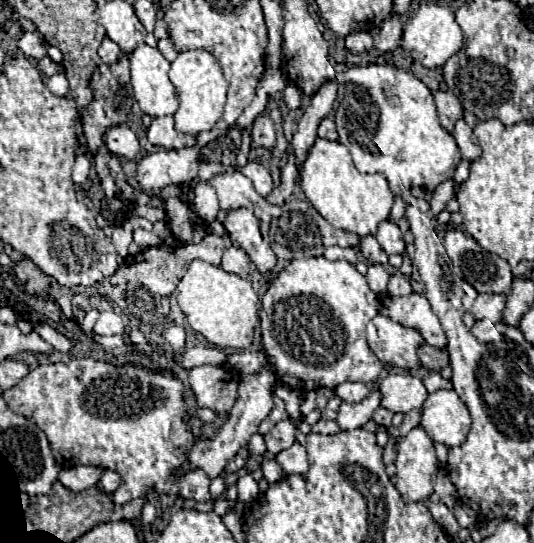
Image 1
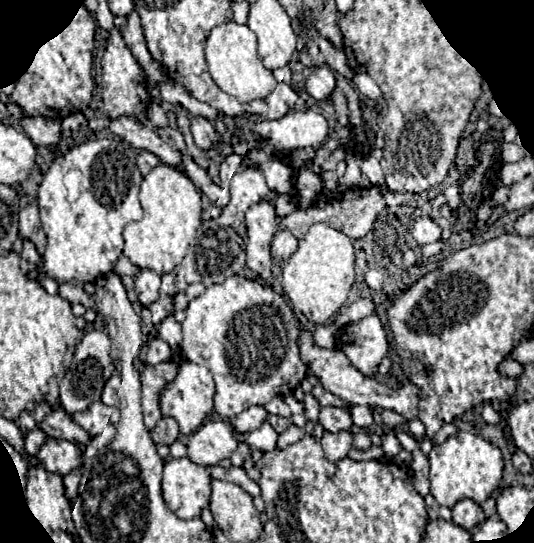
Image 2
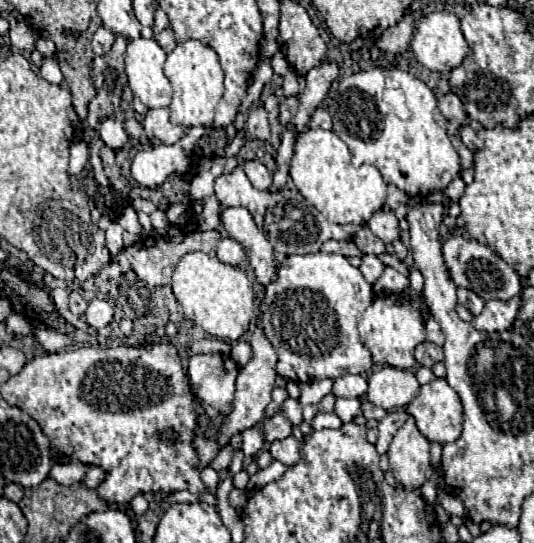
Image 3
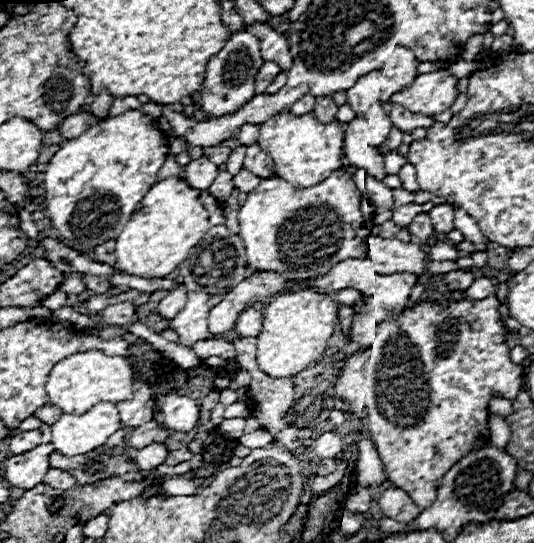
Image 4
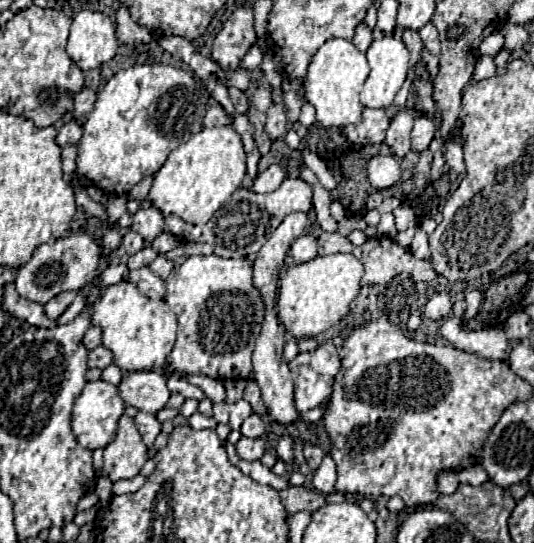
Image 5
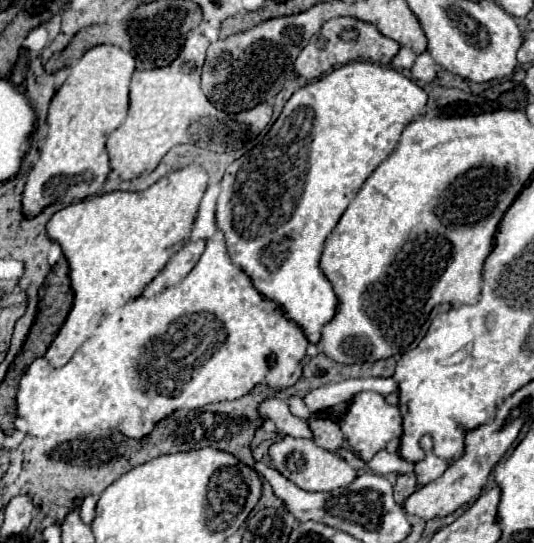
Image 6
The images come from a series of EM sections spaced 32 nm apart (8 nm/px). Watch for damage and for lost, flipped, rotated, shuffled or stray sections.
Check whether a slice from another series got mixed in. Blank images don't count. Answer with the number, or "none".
6

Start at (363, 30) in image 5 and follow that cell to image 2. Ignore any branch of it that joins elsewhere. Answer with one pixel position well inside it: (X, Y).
(240, 10)

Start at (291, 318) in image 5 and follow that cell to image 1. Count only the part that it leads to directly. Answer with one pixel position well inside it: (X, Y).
(224, 308)

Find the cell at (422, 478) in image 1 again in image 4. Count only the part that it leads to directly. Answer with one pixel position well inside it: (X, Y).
(432, 92)

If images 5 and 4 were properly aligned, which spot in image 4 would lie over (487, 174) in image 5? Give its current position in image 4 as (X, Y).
(200, 516)

